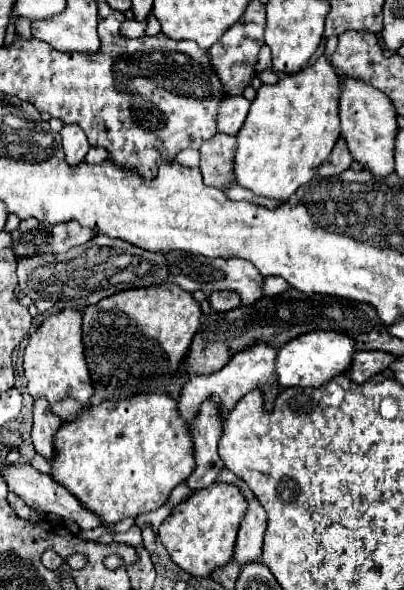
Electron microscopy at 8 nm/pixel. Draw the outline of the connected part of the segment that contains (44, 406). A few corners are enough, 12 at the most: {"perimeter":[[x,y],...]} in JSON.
{"perimeter":[[46,399],[34,401],[32,441],[48,461],[62,425]]}

